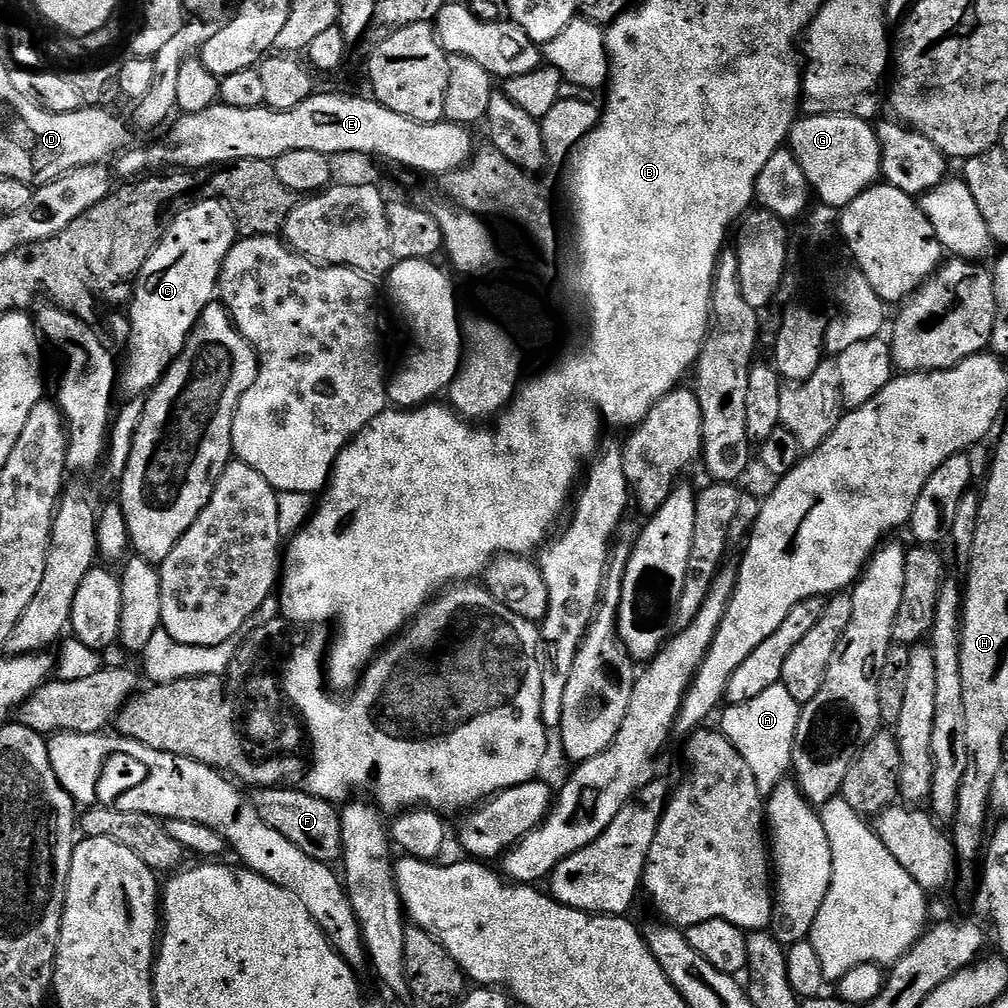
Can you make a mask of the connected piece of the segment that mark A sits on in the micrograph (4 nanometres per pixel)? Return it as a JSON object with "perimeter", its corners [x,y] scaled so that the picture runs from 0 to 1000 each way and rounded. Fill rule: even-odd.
{"perimeter":[[[772,678],[757,688],[752,688],[752,692],[744,692],[744,696],[735,698],[722,698],[713,707],[713,725],[724,732],[724,736],[728,736],[728,744],[740,752],[755,788],[765,788],[783,769],[795,701],[784,689],[784,685]]]}

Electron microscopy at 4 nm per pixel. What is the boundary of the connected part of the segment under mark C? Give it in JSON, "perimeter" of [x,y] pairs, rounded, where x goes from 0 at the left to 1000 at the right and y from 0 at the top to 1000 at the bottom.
{"perimeter":[[[217,196],[193,199],[178,207],[167,219],[163,234],[151,247],[145,264],[141,264],[141,268],[134,276],[133,285],[130,287],[131,303],[125,307],[127,354],[121,357],[121,364],[117,369],[117,385],[120,390],[124,389],[124,394],[139,395],[149,389],[179,352],[200,308],[205,302],[211,301],[215,293],[222,257],[234,243],[235,237],[233,217],[226,203]]]}

